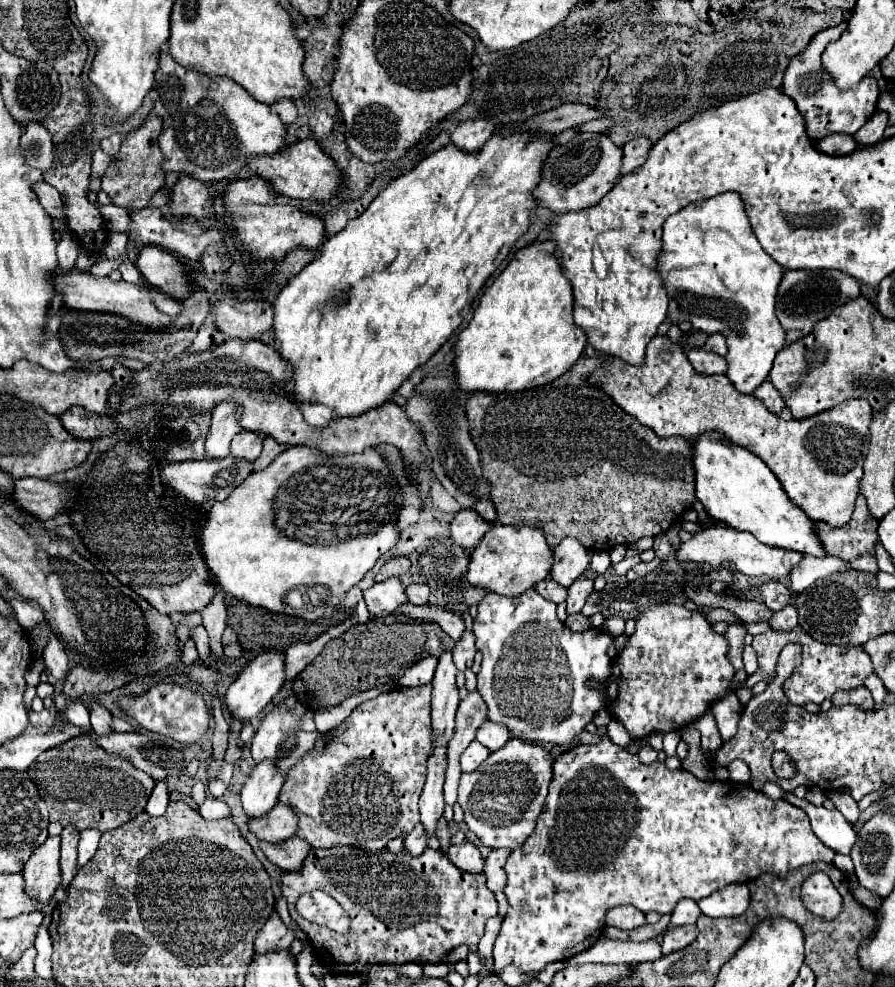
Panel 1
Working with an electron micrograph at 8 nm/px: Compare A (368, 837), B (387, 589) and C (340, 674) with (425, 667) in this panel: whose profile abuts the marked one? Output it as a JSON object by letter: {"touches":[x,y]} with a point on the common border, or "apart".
{"A":{"touches":[413,686]},"B":"apart","C":{"touches":[415,662]}}

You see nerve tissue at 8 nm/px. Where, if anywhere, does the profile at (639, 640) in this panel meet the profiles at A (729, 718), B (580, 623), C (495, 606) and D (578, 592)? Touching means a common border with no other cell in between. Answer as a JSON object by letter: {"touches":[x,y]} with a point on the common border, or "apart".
{"A":{"touches":[720,698]},"B":"apart","C":{"touches":[600,681]},"D":"apart"}

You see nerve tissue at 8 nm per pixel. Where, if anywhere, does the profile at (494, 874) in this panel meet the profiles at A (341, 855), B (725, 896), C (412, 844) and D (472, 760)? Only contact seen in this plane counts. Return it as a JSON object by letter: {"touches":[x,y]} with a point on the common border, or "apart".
{"A":{"touches":[487,885]},"B":"apart","C":"apart","D":"apart"}

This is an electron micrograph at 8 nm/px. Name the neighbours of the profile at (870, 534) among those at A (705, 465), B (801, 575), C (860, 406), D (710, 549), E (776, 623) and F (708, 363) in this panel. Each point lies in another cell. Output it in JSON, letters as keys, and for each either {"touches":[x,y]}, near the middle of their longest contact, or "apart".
{"A":{"touches":[819,539]},"B":{"touches":[837,557]},"C":{"touches":[845,523]},"D":"apart","E":"apart","F":"apart"}

